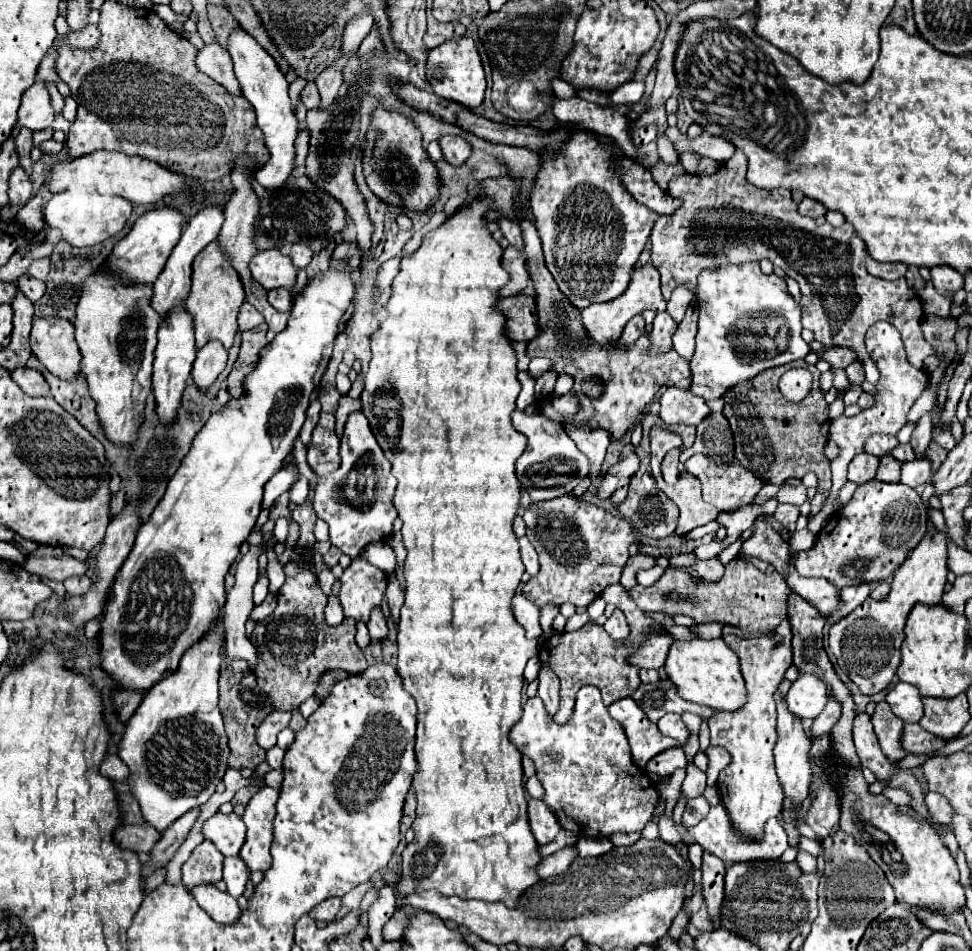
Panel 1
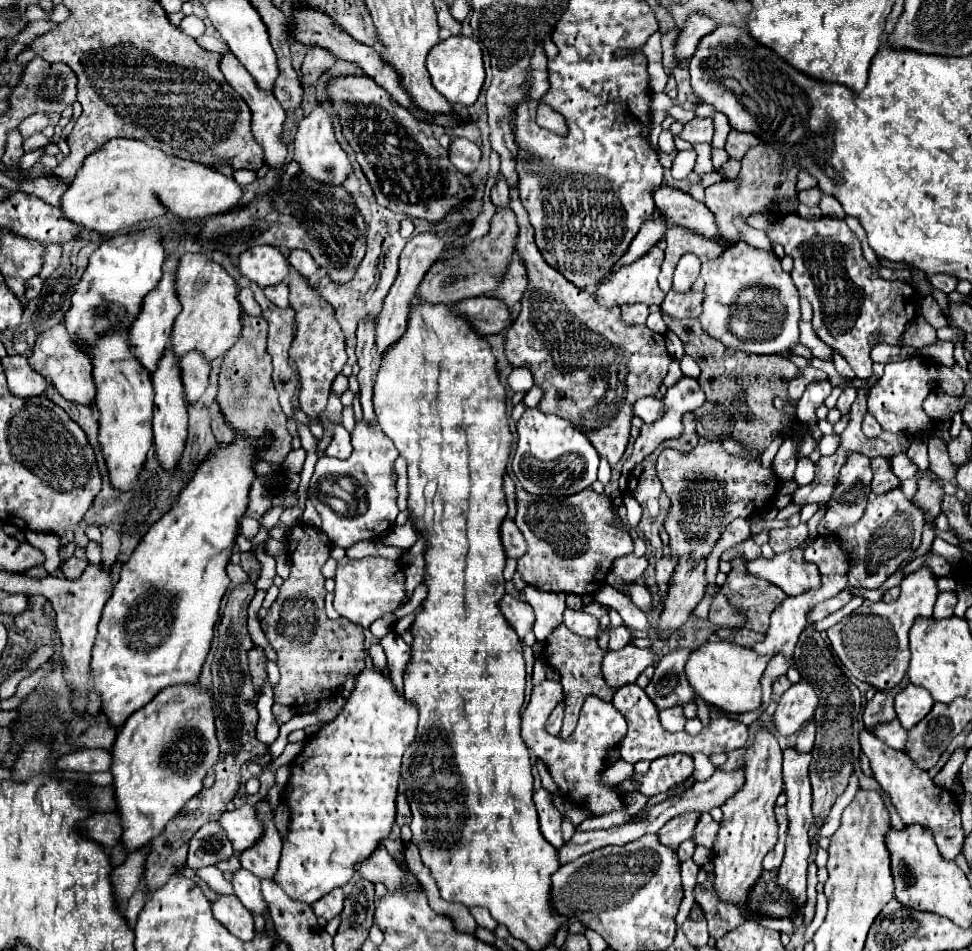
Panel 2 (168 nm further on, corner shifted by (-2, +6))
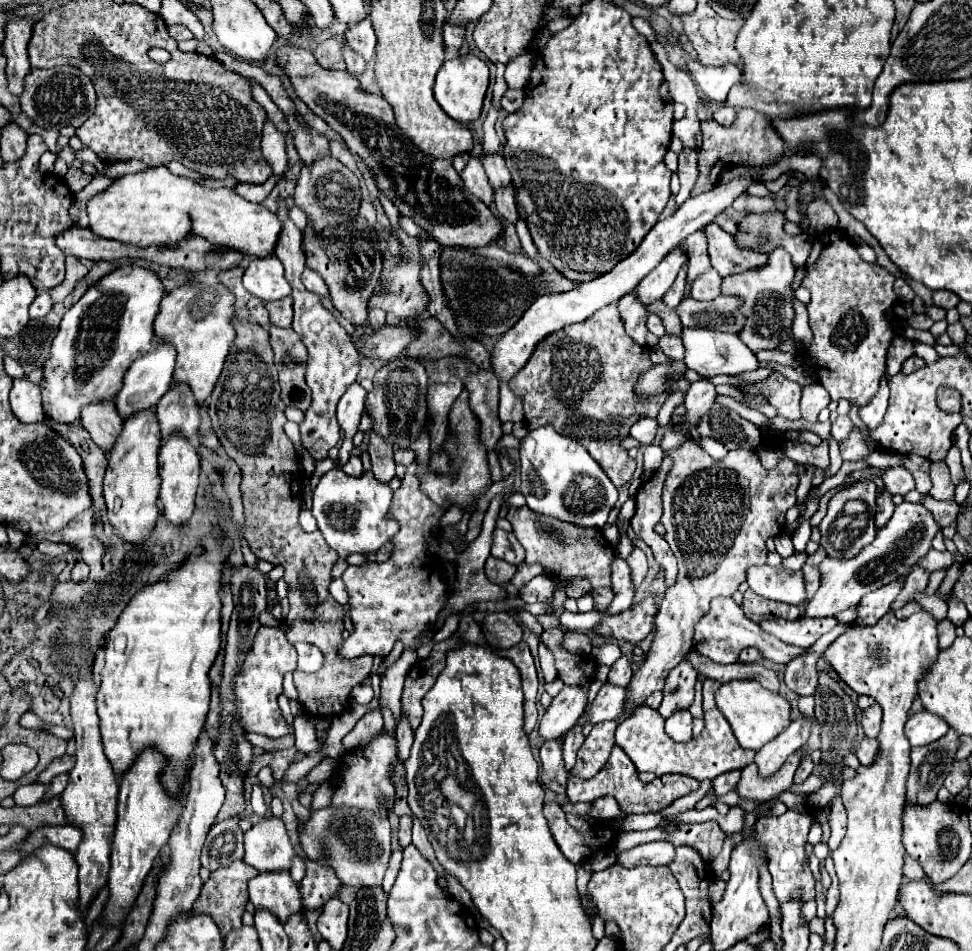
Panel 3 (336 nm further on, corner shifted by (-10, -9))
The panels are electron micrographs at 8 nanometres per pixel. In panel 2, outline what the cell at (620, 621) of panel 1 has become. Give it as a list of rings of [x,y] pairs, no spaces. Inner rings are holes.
[[[626,627],[610,629],[610,643],[608,643],[610,651],[618,651],[618,649],[626,647],[628,643],[630,643],[630,631]]]

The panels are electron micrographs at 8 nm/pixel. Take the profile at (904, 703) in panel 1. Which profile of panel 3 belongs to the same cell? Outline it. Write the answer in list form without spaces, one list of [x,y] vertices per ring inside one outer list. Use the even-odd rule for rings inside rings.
[[[922,710],[908,718],[904,732],[906,732],[910,746],[924,746],[924,744],[930,744],[930,742],[942,738],[948,732],[948,724],[944,720],[940,720],[940,716],[928,712],[928,710]]]

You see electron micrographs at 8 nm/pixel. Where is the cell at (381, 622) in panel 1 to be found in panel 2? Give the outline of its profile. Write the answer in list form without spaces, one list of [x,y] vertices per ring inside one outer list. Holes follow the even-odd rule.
[[[388,633],[384,639],[380,639],[380,645],[386,651],[388,657],[388,671],[390,671],[390,679],[396,687],[398,693],[404,693],[404,669],[410,661],[410,647],[402,641],[402,637],[398,637],[396,633]]]

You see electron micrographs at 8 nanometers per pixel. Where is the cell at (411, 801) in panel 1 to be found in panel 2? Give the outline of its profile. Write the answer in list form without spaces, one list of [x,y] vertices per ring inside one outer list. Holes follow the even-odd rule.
[[[398,791],[398,797],[396,797],[396,823],[398,825],[410,823],[410,805],[408,805],[408,799],[402,791]]]

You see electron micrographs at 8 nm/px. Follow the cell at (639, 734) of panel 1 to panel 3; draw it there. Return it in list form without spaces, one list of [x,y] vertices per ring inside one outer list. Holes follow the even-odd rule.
[[[704,680],[704,732],[690,740],[690,742],[674,742],[664,732],[664,718],[658,714],[658,710],[648,708],[646,704],[636,706],[628,718],[624,718],[616,728],[616,744],[626,752],[626,756],[634,762],[638,772],[652,772],[656,776],[662,774],[686,774],[696,780],[714,780],[716,776],[730,772],[730,770],[742,770],[754,760],[754,752],[740,748],[738,740],[734,738],[734,732],[728,724],[728,720],[718,712],[714,704],[714,690],[720,686],[718,680]]]

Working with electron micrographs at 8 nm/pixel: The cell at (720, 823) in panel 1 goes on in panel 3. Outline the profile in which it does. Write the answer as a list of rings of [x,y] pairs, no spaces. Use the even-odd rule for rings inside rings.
[[[788,810],[782,816],[762,816],[756,824],[756,832],[760,836],[760,842],[766,842],[766,852],[768,852],[768,870],[772,874],[772,884],[774,884],[774,894],[778,898],[778,902],[786,902],[790,900],[792,894],[796,894],[796,890],[802,886],[802,898],[814,900],[814,876],[810,872],[810,868],[804,864],[806,856],[804,856],[804,844],[808,838],[808,830],[812,826],[814,818],[812,814],[798,814]]]

